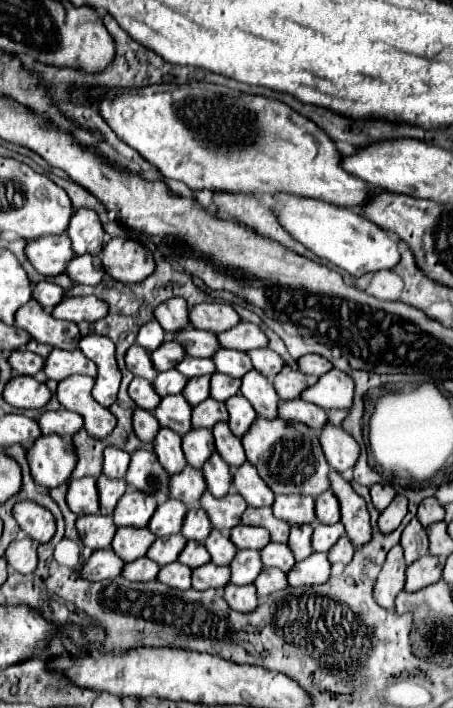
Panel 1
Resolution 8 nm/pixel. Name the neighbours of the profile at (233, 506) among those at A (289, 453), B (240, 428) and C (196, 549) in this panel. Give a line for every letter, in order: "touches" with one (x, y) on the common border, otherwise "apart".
A: apart
B: apart
C: apart

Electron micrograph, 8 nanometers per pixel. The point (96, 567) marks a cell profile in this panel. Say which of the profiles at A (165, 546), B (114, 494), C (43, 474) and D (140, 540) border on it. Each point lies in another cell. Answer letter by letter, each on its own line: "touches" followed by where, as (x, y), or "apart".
A: apart
B: apart
C: apart
D: touches (116, 554)

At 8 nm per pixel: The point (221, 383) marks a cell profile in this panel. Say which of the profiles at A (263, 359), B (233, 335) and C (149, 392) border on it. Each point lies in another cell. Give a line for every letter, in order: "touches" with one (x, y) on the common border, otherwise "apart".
A: apart
B: apart
C: apart

